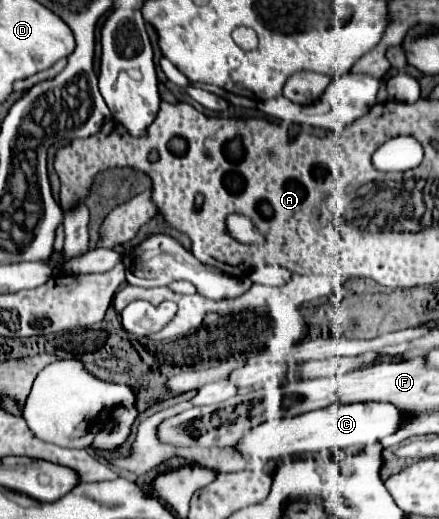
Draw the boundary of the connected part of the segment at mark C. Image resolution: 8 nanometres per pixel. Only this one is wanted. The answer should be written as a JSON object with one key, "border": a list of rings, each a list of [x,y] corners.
{"border":[[[357,402],[357,404],[331,404],[323,410],[307,412],[295,418],[285,418],[277,422],[265,422],[251,430],[239,444],[237,450],[245,454],[255,454],[263,460],[277,460],[281,456],[303,456],[303,454],[317,454],[321,450],[351,450],[359,452],[367,444],[381,442],[385,436],[397,432],[409,412],[399,410],[389,402]]]}

